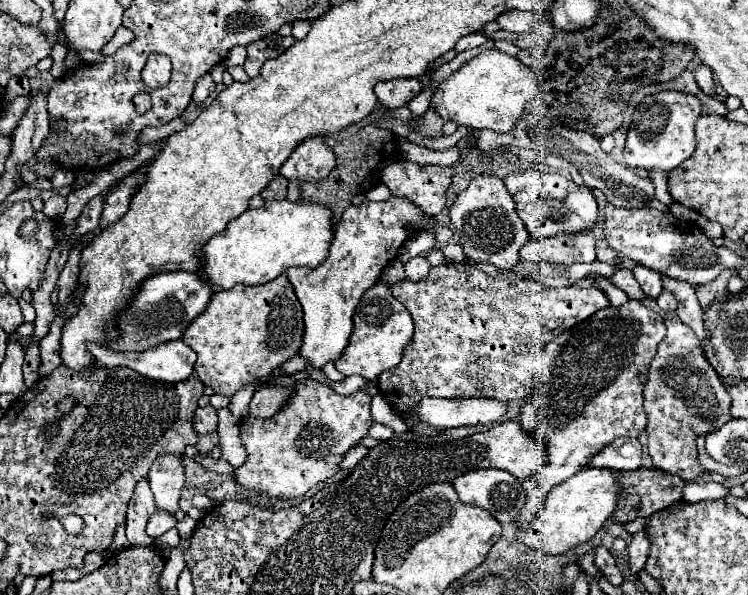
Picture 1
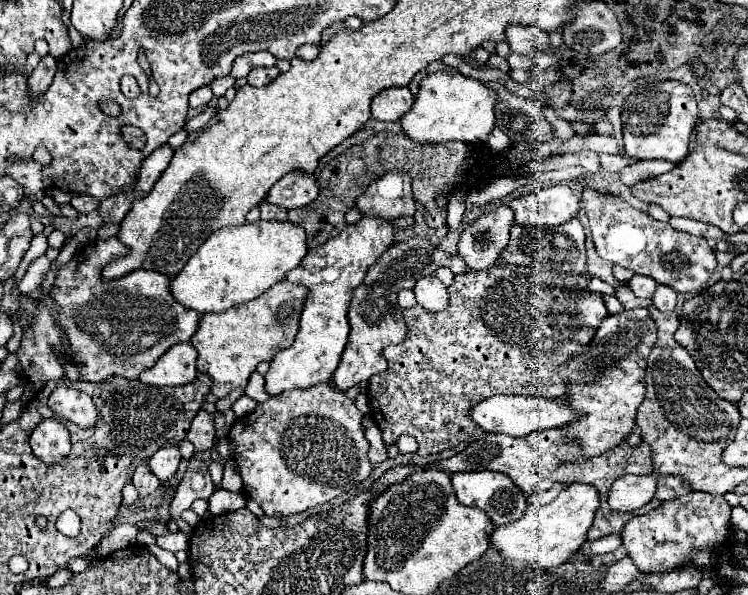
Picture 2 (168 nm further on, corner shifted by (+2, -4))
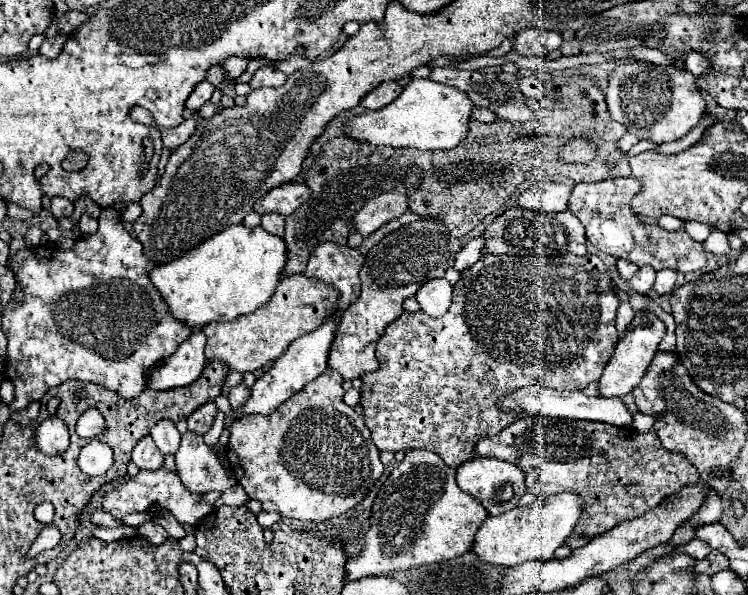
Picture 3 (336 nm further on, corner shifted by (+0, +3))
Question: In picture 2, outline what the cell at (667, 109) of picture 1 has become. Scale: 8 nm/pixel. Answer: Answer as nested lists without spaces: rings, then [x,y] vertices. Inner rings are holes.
[[[662,81],[630,93],[622,105],[624,151],[638,161],[664,159],[680,163],[688,155],[688,143],[694,125],[698,123],[698,105],[690,85],[678,81]]]

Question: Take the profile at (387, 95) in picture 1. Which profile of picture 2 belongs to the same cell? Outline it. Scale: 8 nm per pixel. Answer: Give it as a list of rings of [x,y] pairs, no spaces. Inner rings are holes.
[[[408,87],[384,89],[372,99],[372,117],[378,121],[398,121],[414,105],[414,95]]]

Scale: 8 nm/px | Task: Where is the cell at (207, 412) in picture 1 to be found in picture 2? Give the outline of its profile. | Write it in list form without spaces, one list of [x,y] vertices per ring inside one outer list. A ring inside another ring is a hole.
[[[200,409],[198,415],[194,417],[192,425],[190,425],[190,431],[188,431],[186,439],[196,447],[196,451],[206,451],[214,445],[214,437],[216,437],[214,415]]]

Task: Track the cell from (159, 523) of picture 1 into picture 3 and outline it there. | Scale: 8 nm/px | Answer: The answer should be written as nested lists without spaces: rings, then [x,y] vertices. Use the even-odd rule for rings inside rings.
[[[182,434],[182,442],[176,452],[176,466],[190,492],[224,492],[236,484],[236,478],[220,466],[218,456],[204,444],[200,434]]]

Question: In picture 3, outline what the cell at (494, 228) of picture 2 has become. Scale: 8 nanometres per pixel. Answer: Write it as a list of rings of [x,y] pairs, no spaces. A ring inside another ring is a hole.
[[[482,236],[470,240],[470,242],[468,242],[460,252],[458,252],[456,262],[454,262],[454,268],[456,268],[458,272],[462,272],[462,270],[474,266],[474,264],[478,262],[478,258],[482,256],[482,254],[480,254],[482,248],[484,248],[484,238],[482,238]]]

